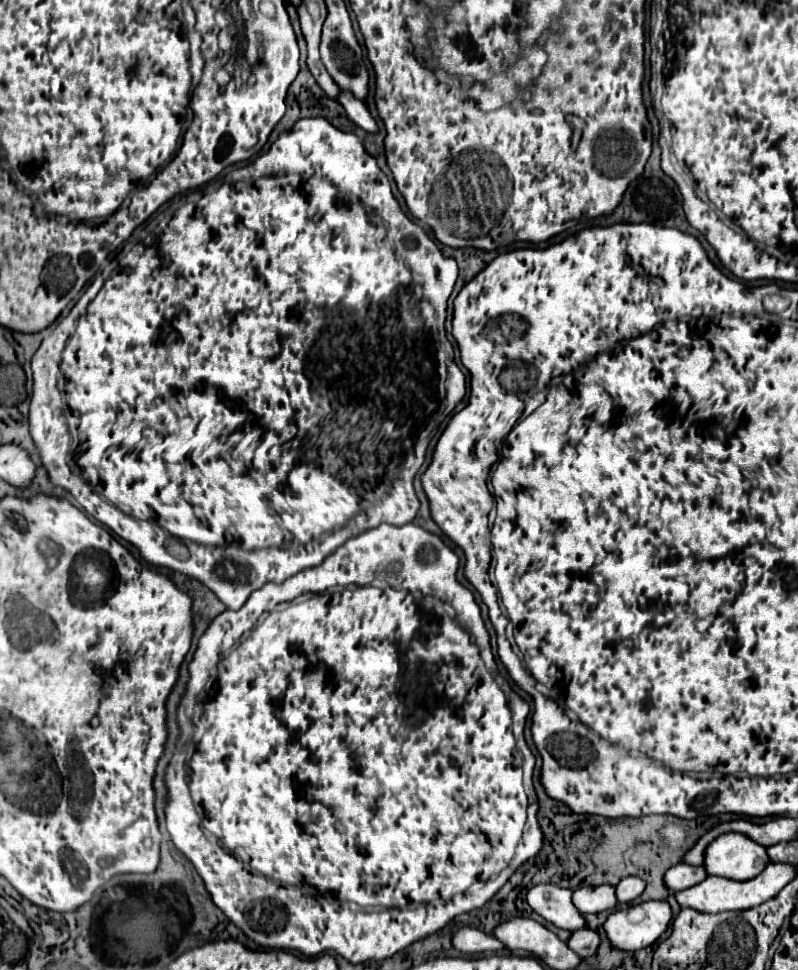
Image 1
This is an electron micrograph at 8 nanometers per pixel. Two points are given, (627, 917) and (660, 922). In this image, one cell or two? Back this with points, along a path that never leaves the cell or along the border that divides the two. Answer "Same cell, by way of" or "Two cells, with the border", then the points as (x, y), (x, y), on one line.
Same cell, by way of (640, 931)

